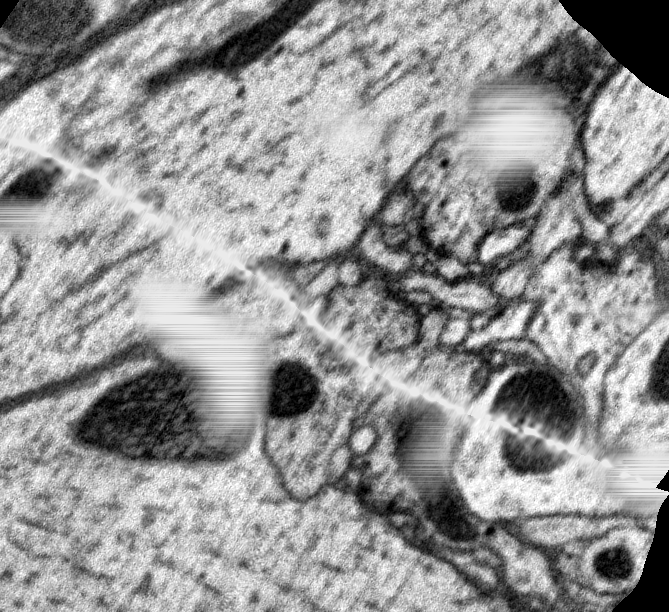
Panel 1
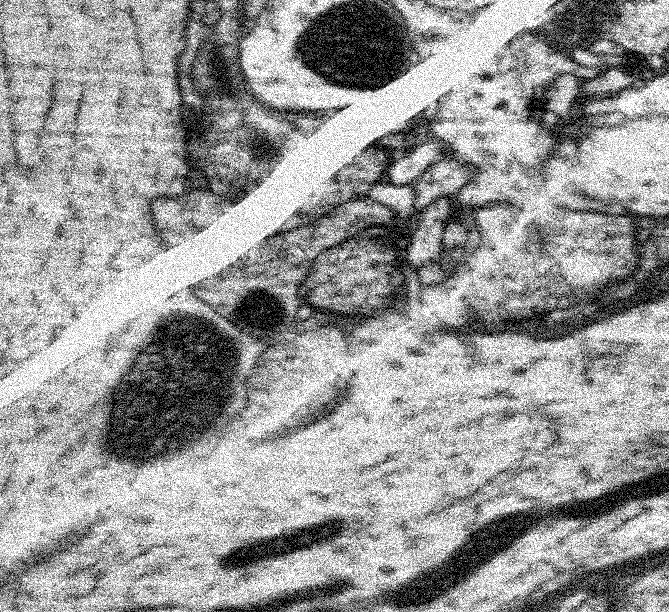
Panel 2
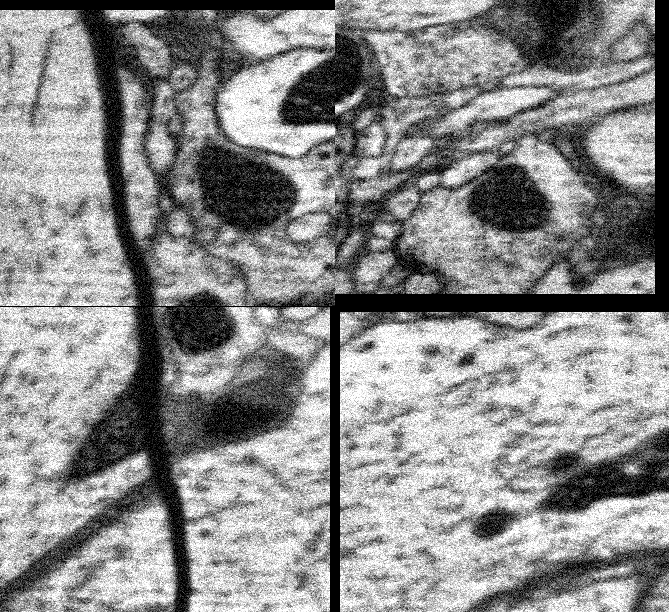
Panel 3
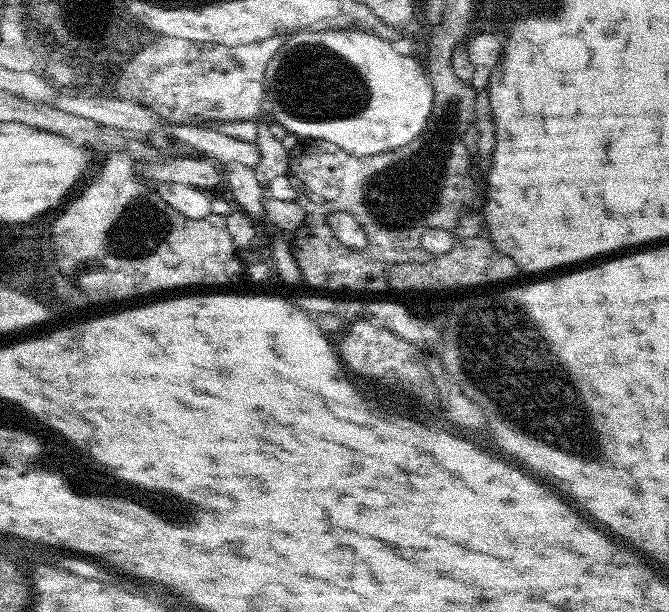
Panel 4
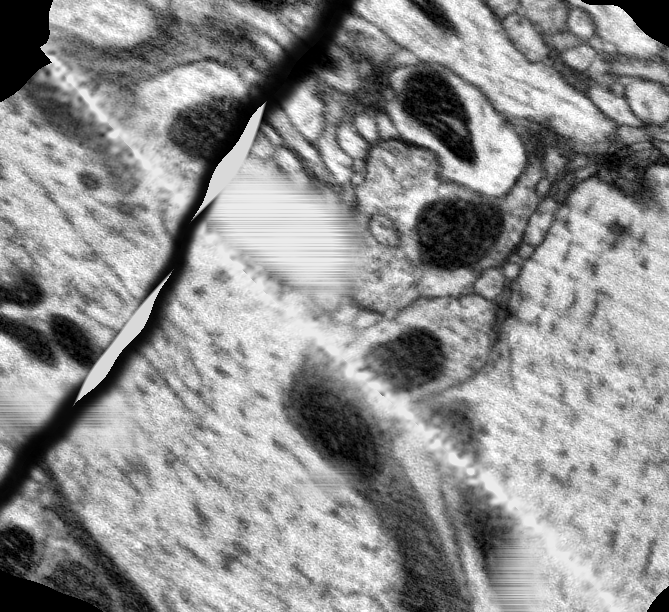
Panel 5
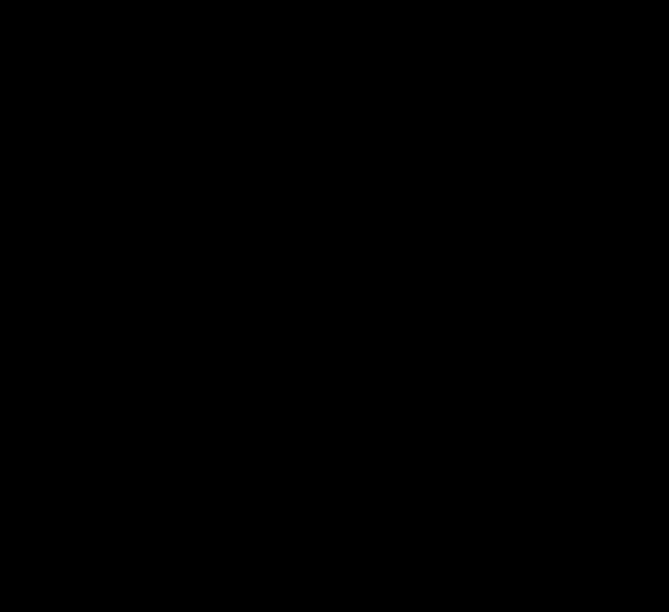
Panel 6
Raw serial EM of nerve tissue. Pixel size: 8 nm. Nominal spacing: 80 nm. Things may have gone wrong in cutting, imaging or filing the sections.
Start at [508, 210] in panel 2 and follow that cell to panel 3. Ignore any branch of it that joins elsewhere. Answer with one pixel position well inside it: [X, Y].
[461, 171]

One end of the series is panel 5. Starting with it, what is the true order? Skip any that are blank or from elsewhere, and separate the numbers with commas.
5, 3, 4, 1, 2

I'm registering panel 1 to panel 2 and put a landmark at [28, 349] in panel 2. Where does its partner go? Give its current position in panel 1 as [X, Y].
[121, 531]

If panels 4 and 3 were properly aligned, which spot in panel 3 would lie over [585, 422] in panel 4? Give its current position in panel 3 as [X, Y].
[102, 432]

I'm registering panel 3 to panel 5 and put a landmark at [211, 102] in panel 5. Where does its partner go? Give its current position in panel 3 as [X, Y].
[530, 178]

